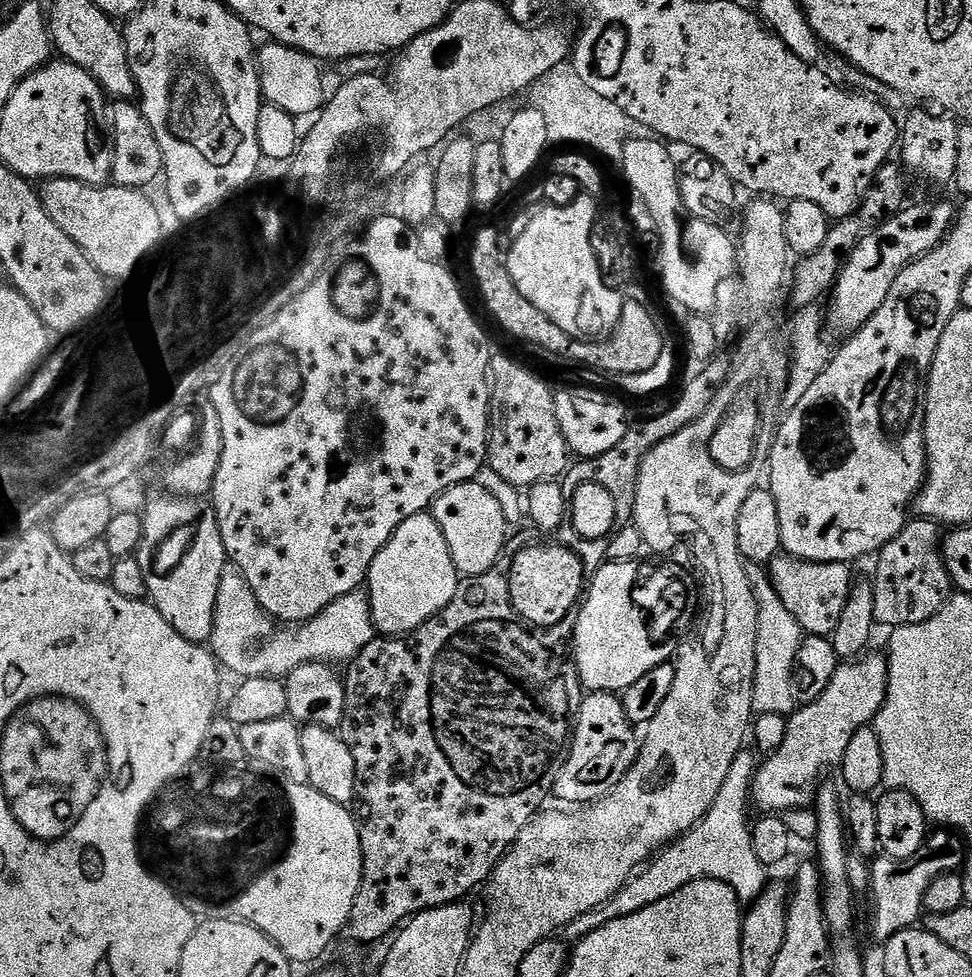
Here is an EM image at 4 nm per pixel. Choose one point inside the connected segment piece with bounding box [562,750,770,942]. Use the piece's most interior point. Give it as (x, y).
(720, 847)

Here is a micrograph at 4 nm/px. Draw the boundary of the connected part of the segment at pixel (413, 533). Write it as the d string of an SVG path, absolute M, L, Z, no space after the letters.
M428 512L406 518L406 522L394 530L390 542L386 542L384 549L376 555L368 571L366 591L377 633L384 638L395 638L418 630L418 626L425 624L432 616L438 616L450 598L454 598L461 579L454 566L450 546L446 546L446 534L442 534L442 526L438 526L436 519Z

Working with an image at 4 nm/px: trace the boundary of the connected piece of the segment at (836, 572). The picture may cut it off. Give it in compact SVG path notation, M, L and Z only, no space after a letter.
M781 554L770 565L770 577L783 605L797 619L803 631L808 636L828 638L838 626L838 618L842 618L842 610L846 610L846 602L852 593L854 575L850 569L848 564L819 564Z

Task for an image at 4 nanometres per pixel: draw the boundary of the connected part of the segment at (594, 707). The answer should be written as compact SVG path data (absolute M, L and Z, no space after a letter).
M594 692L585 695L580 701L580 713L574 721L572 748L568 751L566 762L556 779L555 799L565 800L568 803L565 805L568 806L587 806L603 798L610 790L614 790L614 786L622 782L622 778L636 761L638 736L636 740L632 732L635 732L634 725L626 718L624 702L619 695L611 692Z

